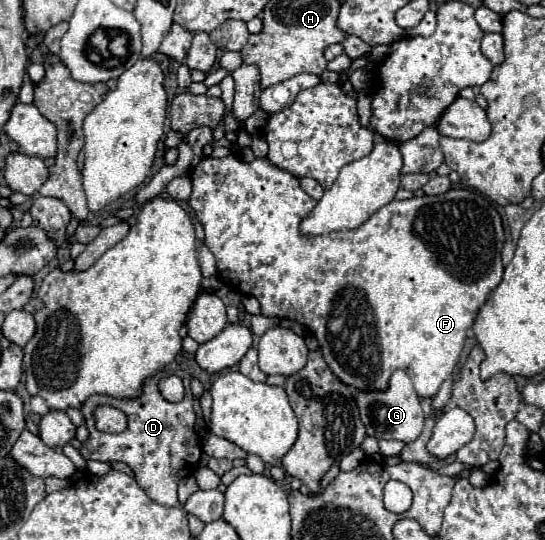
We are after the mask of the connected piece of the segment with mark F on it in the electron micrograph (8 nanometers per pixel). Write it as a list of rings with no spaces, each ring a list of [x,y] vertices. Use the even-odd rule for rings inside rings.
[[[228,155],[226,159],[206,157],[194,167],[190,179],[192,179],[192,195],[190,195],[188,203],[204,227],[204,233],[206,233],[204,243],[216,257],[220,277],[226,283],[234,285],[240,293],[256,297],[262,307],[262,315],[298,321],[298,323],[306,325],[316,335],[322,355],[324,355],[324,361],[330,365],[330,369],[336,373],[336,377],[342,383],[346,383],[354,389],[386,389],[392,371],[406,369],[408,375],[412,377],[416,393],[420,397],[434,397],[436,391],[440,389],[440,385],[452,377],[458,357],[462,353],[464,341],[466,341],[466,331],[472,327],[476,313],[486,303],[488,295],[498,287],[498,283],[502,279],[502,271],[504,271],[502,257],[500,257],[502,245],[504,245],[504,227],[502,227],[502,219],[500,219],[498,211],[490,205],[492,201],[488,197],[484,197],[482,193],[472,191],[472,189],[450,189],[450,191],[446,191],[442,195],[434,195],[434,197],[422,195],[422,197],[412,197],[408,201],[390,201],[380,211],[376,211],[362,227],[354,229],[354,235],[352,235],[352,229],[350,231],[344,229],[344,231],[334,231],[328,235],[306,237],[300,233],[300,223],[312,213],[312,209],[316,207],[316,201],[300,187],[300,181],[296,177],[272,167],[268,163],[268,159],[260,157],[260,159],[254,159],[252,163],[244,163],[234,155]],[[360,265],[368,265],[368,277],[366,277],[368,285],[360,281]]]

